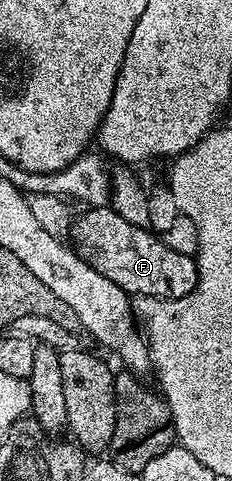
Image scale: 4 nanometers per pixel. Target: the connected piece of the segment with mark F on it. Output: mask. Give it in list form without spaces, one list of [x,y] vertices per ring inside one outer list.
[[[113,206],[91,207],[73,220],[69,238],[78,256],[96,273],[108,277],[131,297],[147,299],[179,299],[198,288],[198,264],[193,254],[173,251],[165,238],[146,227],[135,227],[132,221],[124,221]]]

